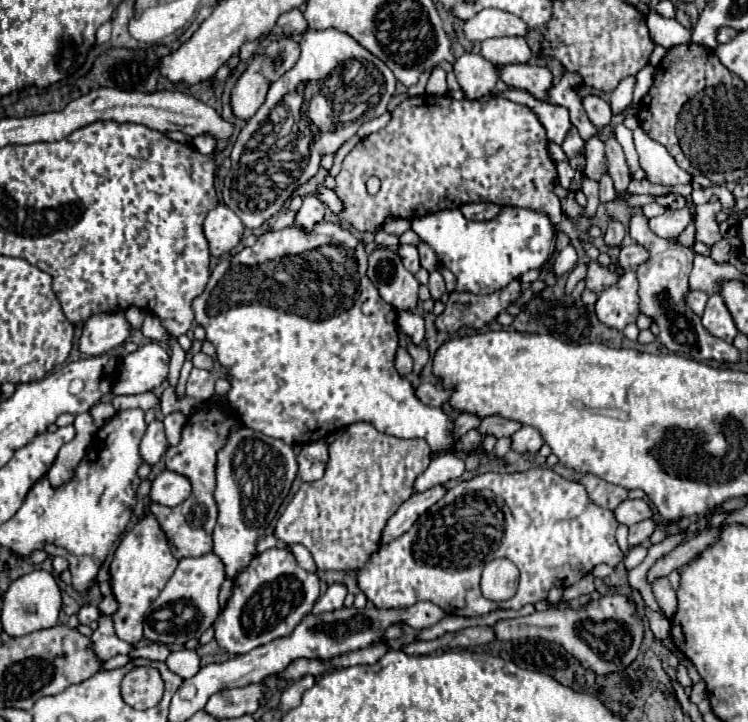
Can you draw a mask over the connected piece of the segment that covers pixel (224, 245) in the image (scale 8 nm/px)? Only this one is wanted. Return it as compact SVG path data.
M218 204L206 214L202 228L210 246L210 254L218 258L236 248L244 232L242 220L224 204Z

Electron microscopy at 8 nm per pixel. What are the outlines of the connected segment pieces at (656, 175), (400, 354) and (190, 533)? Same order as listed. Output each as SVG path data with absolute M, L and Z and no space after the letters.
M642 128L634 130L634 146L638 152L640 168L646 172L646 180L662 186L690 184L692 176L682 170L668 150L654 142Z
M398 348L396 352L396 370L400 376L406 376L412 372L412 358L406 352L406 348Z
M214 398L204 400L198 406L198 410L194 410L188 416L186 426L182 428L180 442L176 446L168 448L166 454L164 454L166 470L186 476L190 486L192 486L192 494L182 504L174 506L174 508L160 506L160 504L150 504L150 514L156 516L160 528L164 530L164 534L168 538L170 550L172 550L174 558L178 558L178 560L212 552L212 530L214 530L216 516L218 516L216 502L214 502L216 454L226 444L226 438L234 430L240 430L242 426L244 424L240 422L238 414L228 404L222 404L220 400L214 400Z

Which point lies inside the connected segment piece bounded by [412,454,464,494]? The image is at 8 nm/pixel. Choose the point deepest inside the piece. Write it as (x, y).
(444, 468)

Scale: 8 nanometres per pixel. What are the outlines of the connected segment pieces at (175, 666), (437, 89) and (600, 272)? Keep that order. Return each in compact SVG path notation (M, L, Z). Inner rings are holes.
M174 650L165 663L170 672L178 674L184 680L200 670L200 656L196 654L196 650Z
M440 66L432 68L430 78L426 82L426 94L438 94L438 96L442 96L442 94L446 94L446 90L448 90L446 88L446 72Z
M598 262L588 264L588 274L586 274L586 288L590 288L592 292L602 292L610 286L614 286L618 282L618 274L610 272L608 268L602 268Z

